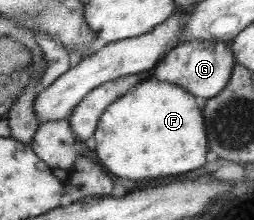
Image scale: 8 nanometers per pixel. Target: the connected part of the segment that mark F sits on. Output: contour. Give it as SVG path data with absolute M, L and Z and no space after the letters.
M150 78L136 84L134 90L105 109L91 139L97 163L110 176L146 180L200 168L204 164L208 134L202 110L190 93L181 86Z

